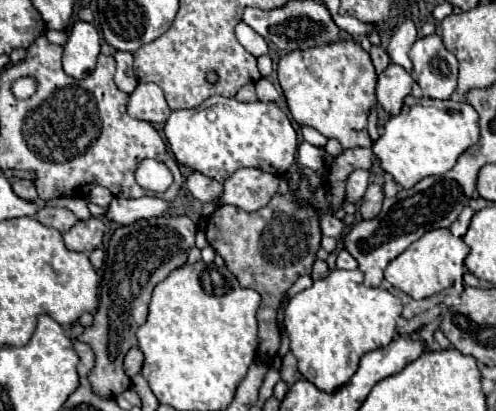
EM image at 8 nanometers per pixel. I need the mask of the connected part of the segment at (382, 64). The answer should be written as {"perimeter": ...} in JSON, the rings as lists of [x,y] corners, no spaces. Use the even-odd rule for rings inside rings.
{"perimeter":[[[373,46],[369,54],[371,54],[371,60],[373,60],[377,72],[381,72],[381,70],[387,68],[387,64],[389,64],[389,56],[387,56],[387,52],[385,52],[381,46]]]}

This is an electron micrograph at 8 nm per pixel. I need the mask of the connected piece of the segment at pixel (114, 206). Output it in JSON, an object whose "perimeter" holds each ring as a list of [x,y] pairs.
{"perimeter":[[[113,198],[107,210],[107,218],[117,224],[133,224],[137,220],[149,220],[157,216],[165,216],[169,212],[169,202],[161,198],[139,198],[139,200],[125,200]]]}

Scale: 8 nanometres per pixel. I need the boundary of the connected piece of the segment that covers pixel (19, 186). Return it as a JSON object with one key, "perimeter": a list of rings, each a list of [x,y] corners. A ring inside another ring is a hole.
{"perimeter":[[[15,180],[11,186],[13,186],[13,192],[19,198],[29,200],[29,202],[37,202],[37,190],[35,190],[33,182],[29,182],[29,180]]]}

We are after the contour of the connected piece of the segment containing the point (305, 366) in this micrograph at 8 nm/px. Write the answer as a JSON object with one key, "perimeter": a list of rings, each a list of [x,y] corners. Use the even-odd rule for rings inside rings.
{"perimeter":[[[333,270],[315,280],[315,284],[295,294],[285,308],[285,330],[289,334],[291,352],[299,362],[303,378],[311,380],[319,390],[333,392],[343,386],[357,370],[363,354],[387,346],[395,338],[395,322],[401,316],[401,300],[383,288],[367,288],[361,270]]]}

